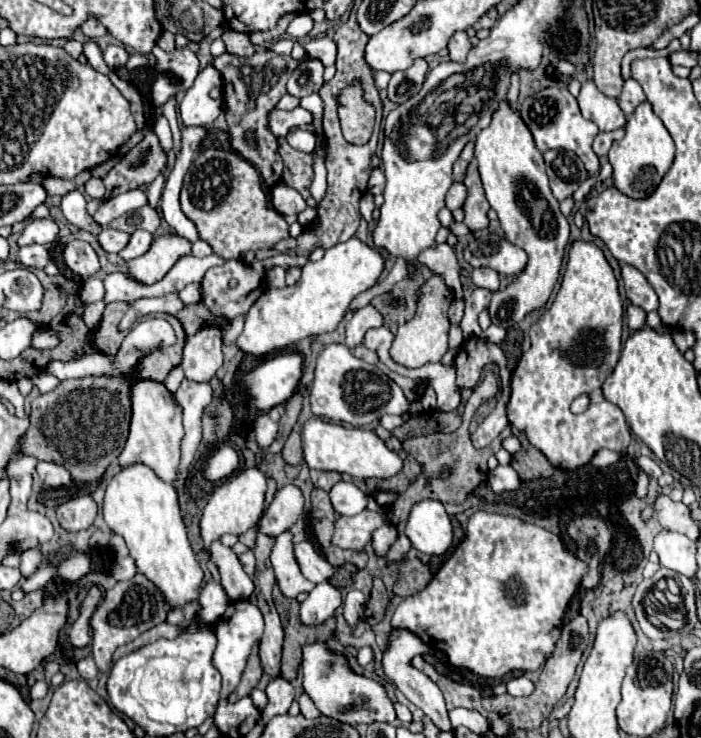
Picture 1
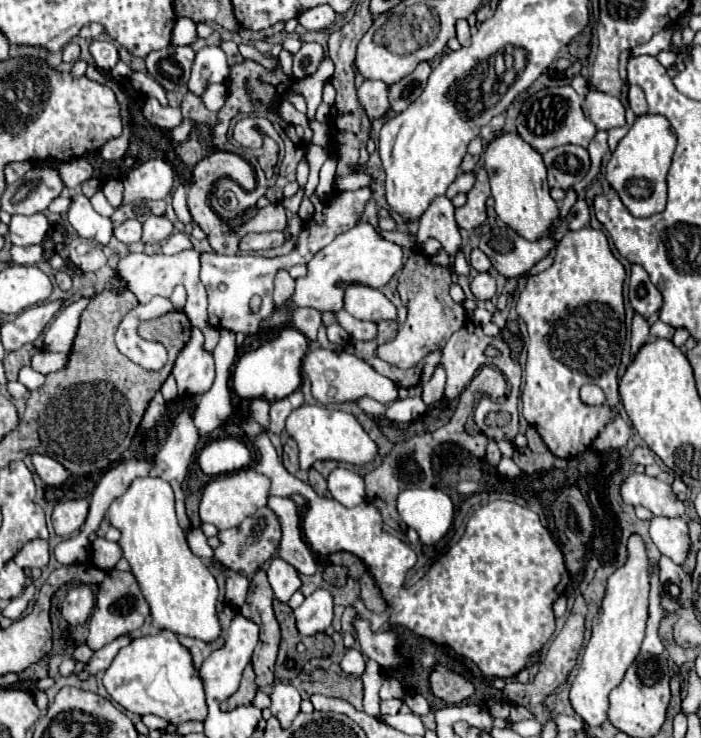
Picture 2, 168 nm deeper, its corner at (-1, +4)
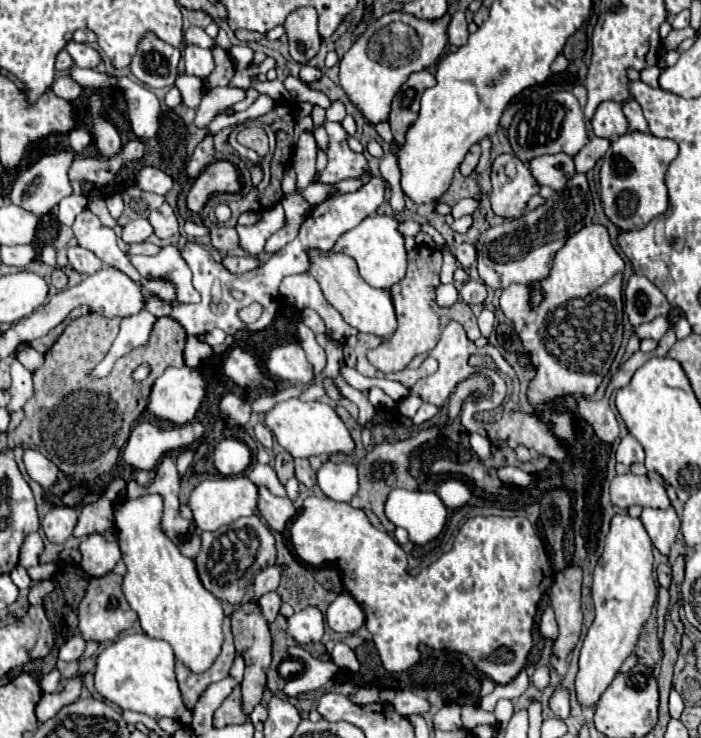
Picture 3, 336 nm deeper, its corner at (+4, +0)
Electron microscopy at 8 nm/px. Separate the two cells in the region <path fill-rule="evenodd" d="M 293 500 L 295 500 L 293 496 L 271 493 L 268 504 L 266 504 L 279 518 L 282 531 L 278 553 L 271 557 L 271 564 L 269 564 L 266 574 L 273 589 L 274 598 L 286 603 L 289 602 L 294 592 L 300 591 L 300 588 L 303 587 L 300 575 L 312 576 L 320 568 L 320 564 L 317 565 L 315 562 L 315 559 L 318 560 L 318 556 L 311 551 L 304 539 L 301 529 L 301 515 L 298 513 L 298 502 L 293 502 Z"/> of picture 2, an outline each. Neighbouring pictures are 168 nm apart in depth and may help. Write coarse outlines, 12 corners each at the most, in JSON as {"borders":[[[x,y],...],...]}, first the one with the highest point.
{"borders":[[[271,493],[268,504],[279,518],[278,556],[312,576],[320,564],[306,544],[298,502]],[[273,555],[266,574],[274,598],[288,603],[303,581],[296,568]]]}

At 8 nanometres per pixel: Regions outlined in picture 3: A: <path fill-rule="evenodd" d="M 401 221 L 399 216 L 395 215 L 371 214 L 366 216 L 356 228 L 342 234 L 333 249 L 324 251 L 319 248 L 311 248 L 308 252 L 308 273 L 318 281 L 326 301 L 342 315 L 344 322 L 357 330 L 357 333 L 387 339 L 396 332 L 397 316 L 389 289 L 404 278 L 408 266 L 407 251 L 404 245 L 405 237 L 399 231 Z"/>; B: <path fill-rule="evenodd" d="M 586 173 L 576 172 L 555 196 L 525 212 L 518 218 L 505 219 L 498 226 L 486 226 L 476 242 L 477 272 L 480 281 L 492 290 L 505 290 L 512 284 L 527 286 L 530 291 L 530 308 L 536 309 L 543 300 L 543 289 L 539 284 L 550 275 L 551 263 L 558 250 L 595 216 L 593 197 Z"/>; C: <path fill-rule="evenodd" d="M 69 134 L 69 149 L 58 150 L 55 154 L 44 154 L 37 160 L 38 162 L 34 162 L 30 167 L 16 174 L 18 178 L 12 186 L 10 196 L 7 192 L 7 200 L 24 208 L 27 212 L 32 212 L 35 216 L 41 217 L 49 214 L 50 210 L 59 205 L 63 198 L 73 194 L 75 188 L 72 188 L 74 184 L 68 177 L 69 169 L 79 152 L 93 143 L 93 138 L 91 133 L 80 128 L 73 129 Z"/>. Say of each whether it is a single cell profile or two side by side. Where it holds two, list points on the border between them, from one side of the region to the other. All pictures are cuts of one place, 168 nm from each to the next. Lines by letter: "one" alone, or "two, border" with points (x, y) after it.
A: two, border (332, 250), (349, 255), (366, 282), (374, 287), (388, 289)
B: one
C: one

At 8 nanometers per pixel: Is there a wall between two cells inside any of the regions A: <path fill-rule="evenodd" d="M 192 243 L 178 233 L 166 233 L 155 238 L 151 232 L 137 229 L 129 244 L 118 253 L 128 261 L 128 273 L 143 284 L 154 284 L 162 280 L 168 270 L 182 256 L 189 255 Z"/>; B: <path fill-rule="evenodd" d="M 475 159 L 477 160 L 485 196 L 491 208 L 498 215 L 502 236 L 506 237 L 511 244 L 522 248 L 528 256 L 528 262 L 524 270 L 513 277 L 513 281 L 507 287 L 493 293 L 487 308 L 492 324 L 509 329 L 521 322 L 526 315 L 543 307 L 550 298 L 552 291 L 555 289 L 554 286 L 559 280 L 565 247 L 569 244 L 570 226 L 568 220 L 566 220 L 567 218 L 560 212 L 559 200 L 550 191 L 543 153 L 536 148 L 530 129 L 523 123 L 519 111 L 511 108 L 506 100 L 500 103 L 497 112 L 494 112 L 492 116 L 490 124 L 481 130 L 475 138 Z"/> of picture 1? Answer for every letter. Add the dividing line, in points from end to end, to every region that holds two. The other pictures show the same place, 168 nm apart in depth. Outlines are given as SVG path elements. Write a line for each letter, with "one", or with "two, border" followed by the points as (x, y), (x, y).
A: two, border (155, 238), (144, 253), (128, 261)
B: one

